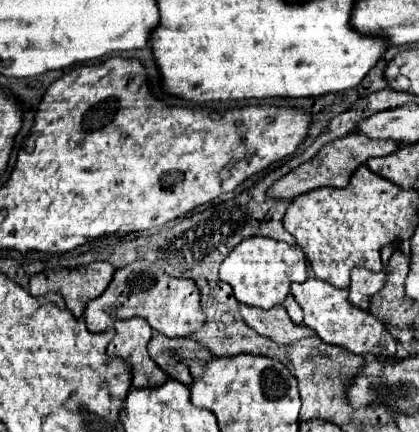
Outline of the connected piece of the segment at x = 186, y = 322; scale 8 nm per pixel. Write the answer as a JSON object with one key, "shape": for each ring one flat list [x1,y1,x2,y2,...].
{"shape":[[136,260,128,266,116,268,110,286,96,300,88,302,84,320,90,332,108,330,118,318,128,320,140,316,148,320,152,330,168,336,192,336,198,328,204,326,204,312,200,308,200,292,190,278,174,278,168,276,162,268,152,266,148,260]]}

